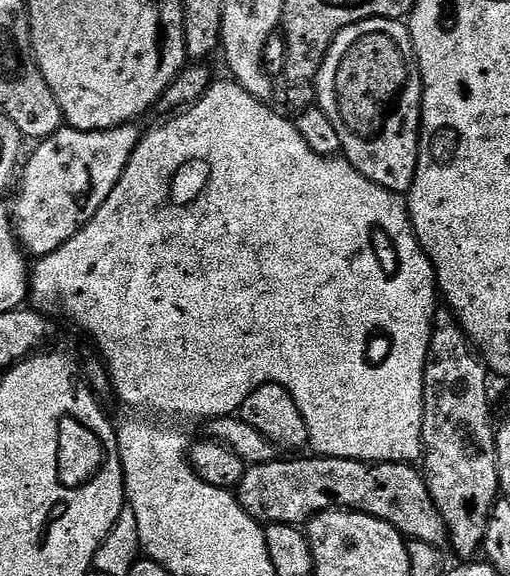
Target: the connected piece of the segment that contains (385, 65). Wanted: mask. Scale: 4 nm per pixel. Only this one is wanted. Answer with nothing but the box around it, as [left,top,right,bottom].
[315,20,423,194]

